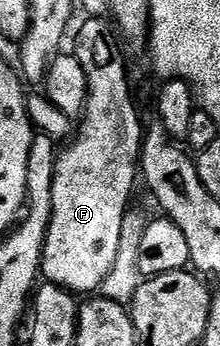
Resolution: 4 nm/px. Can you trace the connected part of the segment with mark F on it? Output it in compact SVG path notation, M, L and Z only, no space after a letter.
M92 18L89 22L82 23L76 34L74 53L78 64L82 64L82 72L86 72L88 99L74 137L70 144L61 149L65 150L61 152L56 167L51 171L54 188L50 196L54 200L54 208L44 241L44 255L40 261L44 282L52 282L77 296L95 295L106 276L110 276L114 260L118 260L122 220L130 208L131 202L128 201L132 198L132 189L135 188L136 182L138 186L140 147L144 144L146 133L146 126L140 123L140 114L136 111L135 100L132 99L132 86L128 83L128 70L124 67L125 51L118 41L117 31L105 22L100 18Z

